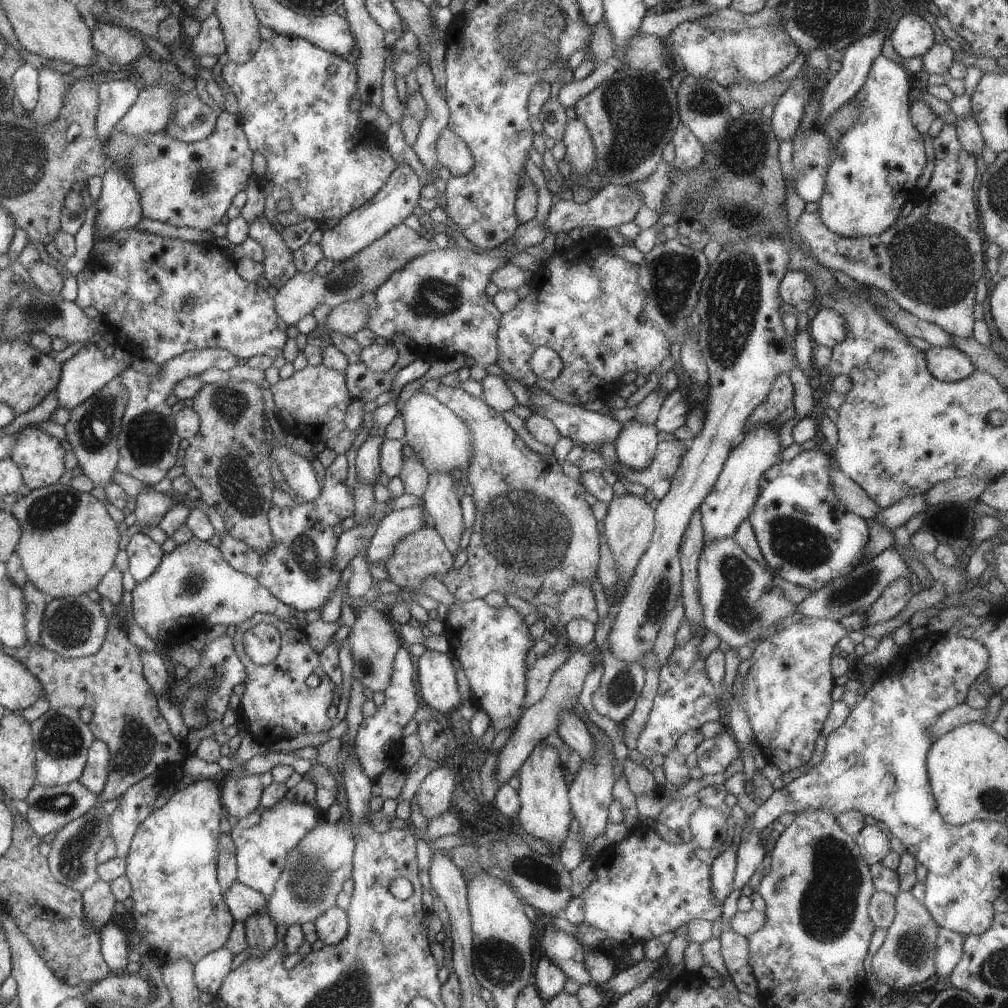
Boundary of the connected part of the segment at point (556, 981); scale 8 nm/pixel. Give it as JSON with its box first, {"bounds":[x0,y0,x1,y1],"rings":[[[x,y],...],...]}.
{"bounds":[534,954,567,1001],"rings":[[[544,954],[537,955],[534,964],[536,988],[544,1001],[556,996],[566,984],[567,976],[564,971]]]}

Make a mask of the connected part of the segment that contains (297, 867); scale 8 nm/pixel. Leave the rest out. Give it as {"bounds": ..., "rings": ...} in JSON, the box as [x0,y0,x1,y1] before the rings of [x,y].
{"bounds":[267,819,356,925],"rings":[[[351,819],[348,822],[325,823],[316,825],[285,858],[285,867],[275,884],[272,896],[267,900],[267,909],[271,919],[277,925],[301,925],[305,922],[315,922],[323,912],[336,906],[336,896],[342,892],[342,884],[353,876],[353,854],[356,848],[355,830]]]}

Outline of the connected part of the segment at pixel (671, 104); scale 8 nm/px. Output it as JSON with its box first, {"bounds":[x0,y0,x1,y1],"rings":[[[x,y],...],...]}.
{"bounds":[574,67,681,185],"rings":[[[626,67],[574,103],[577,116],[584,120],[592,135],[596,167],[603,183],[629,185],[646,180],[656,170],[662,160],[662,150],[672,142],[675,128],[681,121],[676,96],[674,81]]]}

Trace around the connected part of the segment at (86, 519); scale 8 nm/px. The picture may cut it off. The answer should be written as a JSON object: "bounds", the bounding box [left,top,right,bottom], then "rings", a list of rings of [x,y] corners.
{"bounds":[9,482,122,600],"rings":[[[58,482],[36,490],[26,491],[25,496],[23,498],[19,498],[18,502],[9,508],[12,516],[18,520],[22,527],[22,536],[20,537],[20,542],[18,543],[16,552],[16,554],[18,554],[18,558],[20,558],[20,562],[22,562],[22,568],[26,571],[28,580],[32,582],[40,592],[44,592],[49,600],[88,594],[88,592],[97,588],[102,578],[104,578],[104,575],[114,567],[114,559],[120,550],[118,542],[120,542],[122,534],[120,530],[118,530],[118,524],[116,524],[116,522],[110,517],[110,514],[106,509],[106,505],[105,501],[101,499],[101,495],[96,492],[80,492],[74,488],[70,488],[70,485],[64,485]]]}

